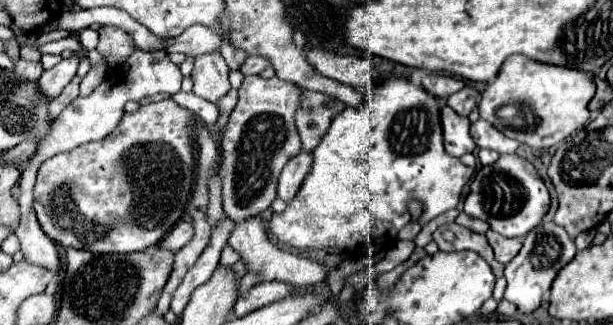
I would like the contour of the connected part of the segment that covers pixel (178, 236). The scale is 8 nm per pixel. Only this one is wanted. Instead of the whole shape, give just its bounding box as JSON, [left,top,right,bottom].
[159,221,195,251]

